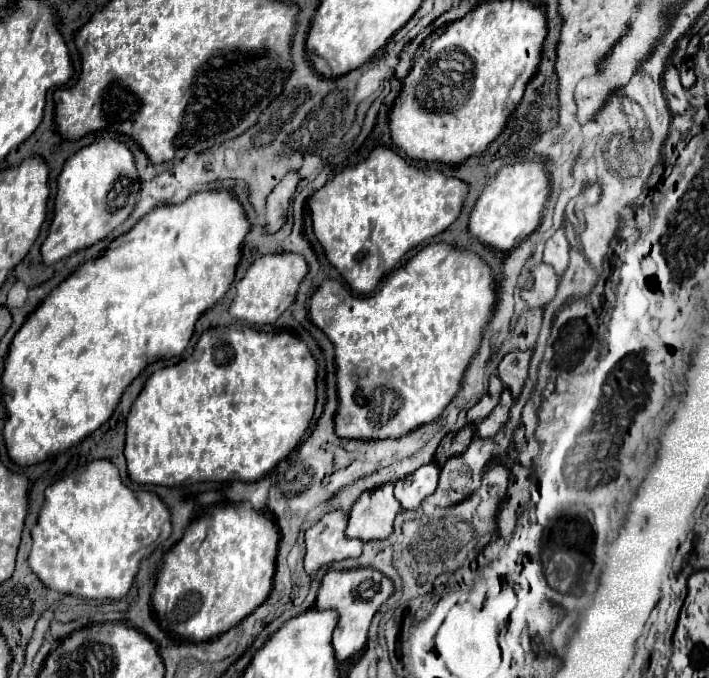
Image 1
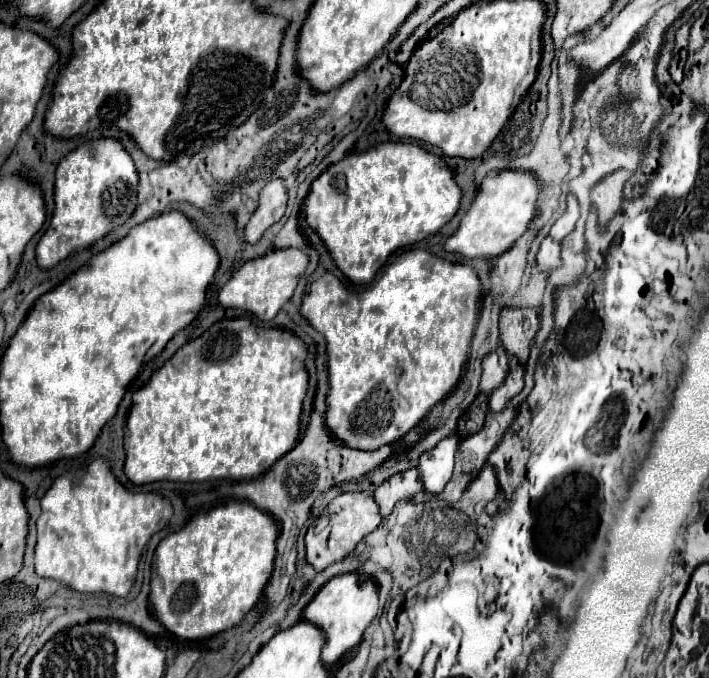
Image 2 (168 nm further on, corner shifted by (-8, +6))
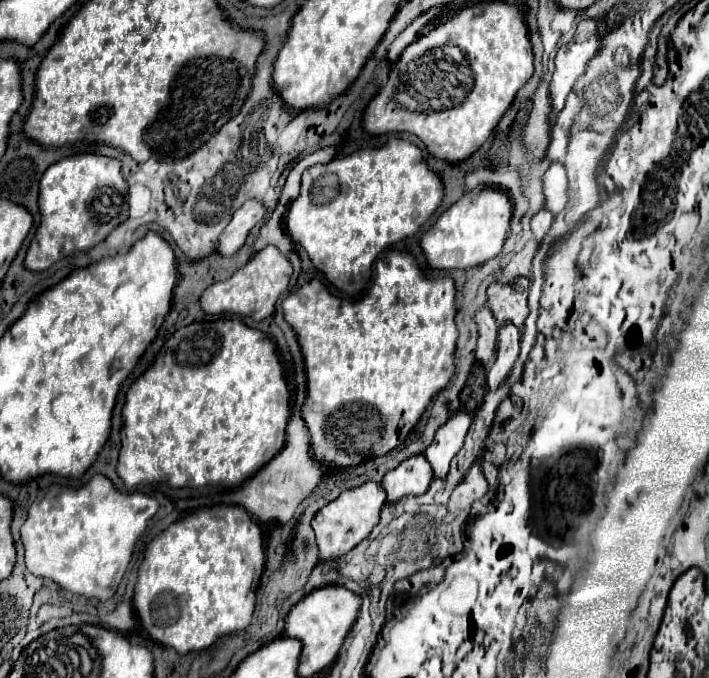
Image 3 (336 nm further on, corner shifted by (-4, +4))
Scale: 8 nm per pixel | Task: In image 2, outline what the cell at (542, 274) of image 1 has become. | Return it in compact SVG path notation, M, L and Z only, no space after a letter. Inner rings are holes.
M547 236L543 242L541 242L541 248L537 252L537 266L549 274L553 268L557 268L559 262L559 242L555 242L551 236Z

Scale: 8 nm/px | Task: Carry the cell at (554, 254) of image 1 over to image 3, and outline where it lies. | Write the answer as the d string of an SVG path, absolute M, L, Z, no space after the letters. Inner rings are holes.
M551 164L545 178L545 196L547 196L547 210L557 216L565 210L567 206L567 176L565 176L565 168L561 164Z

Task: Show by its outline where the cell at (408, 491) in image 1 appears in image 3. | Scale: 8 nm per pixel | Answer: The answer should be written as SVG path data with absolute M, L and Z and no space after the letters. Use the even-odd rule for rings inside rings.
M467 412L455 414L453 418L449 418L447 424L443 424L437 430L433 444L423 452L433 468L435 478L447 476L451 460L457 456L457 452L463 446L463 438L467 434L469 424L471 424L471 416Z

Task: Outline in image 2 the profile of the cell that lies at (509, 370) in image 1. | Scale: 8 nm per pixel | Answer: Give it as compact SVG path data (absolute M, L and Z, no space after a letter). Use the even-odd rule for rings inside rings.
M503 308L501 320L499 320L499 332L501 332L501 344L505 350L521 364L529 358L531 342L537 334L539 328L539 318L535 308Z

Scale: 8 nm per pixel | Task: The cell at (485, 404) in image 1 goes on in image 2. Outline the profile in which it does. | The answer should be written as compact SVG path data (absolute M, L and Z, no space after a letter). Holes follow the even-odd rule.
M497 344L497 348L493 348L483 358L483 376L479 390L491 394L491 390L497 388L497 384L501 384L501 380L505 378L505 372L507 372L507 352L501 344Z

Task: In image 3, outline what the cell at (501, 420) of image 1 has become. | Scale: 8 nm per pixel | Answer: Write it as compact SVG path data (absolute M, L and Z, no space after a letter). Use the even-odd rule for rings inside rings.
M505 324L499 330L499 338L497 338L497 358L493 362L493 366L487 372L487 386L489 390L497 390L505 378L509 376L509 372L515 366L515 360L519 356L519 330L513 324Z

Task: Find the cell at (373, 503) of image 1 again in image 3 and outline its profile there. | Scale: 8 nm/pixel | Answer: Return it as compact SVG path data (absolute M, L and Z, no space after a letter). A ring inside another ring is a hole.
M413 456L401 462L395 470L387 472L381 486L387 494L387 504L391 504L409 494L417 496L427 492L431 480L433 480L433 474L431 474L429 462L423 456Z

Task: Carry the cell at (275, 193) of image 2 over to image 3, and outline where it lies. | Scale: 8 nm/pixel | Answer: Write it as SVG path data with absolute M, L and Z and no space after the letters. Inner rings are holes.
M247 200L233 216L233 220L229 222L229 226L225 228L225 232L219 238L217 250L225 256L233 256L243 244L247 234L251 232L251 228L263 220L263 216L267 214L267 208L259 202L259 200Z

